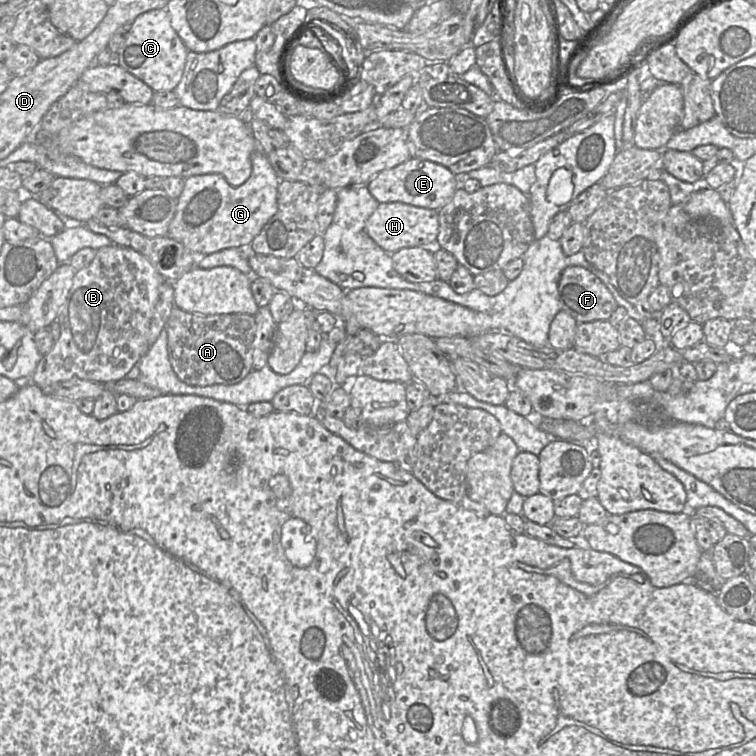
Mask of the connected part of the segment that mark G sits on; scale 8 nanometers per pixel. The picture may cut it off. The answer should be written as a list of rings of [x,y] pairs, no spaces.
[[[260,149],[251,155],[251,163],[250,177],[238,187],[233,187],[224,176],[216,173],[186,178],[167,236],[182,243],[197,257],[227,248],[248,247],[278,211],[277,193],[280,183],[270,161]]]

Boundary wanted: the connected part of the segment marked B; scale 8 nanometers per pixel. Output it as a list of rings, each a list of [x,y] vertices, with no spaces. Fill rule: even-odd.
[[[111,244],[98,249],[92,262],[86,267],[76,271],[74,274],[72,287],[56,319],[60,325],[60,336],[54,343],[52,349],[46,355],[42,356],[30,381],[42,389],[54,383],[64,382],[72,378],[79,378],[101,384],[125,378],[131,368],[138,363],[151,347],[151,345],[149,345],[150,324],[155,306],[159,300],[160,286],[164,281],[166,281],[165,278],[155,269],[152,263],[144,255],[130,247]]]

